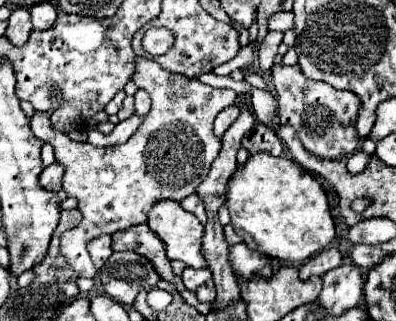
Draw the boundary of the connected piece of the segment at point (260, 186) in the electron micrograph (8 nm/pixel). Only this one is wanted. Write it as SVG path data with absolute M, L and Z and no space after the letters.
M264 152L250 156L246 166L242 170L236 170L236 174L232 176L228 184L226 206L230 208L230 218L232 218L232 226L236 234L242 236L242 240L250 246L250 250L256 250L260 254L266 254L278 260L302 262L310 258L312 254L318 254L324 248L328 248L336 236L334 220L328 210L326 192L306 168L302 168L298 162L288 158L274 158Z

